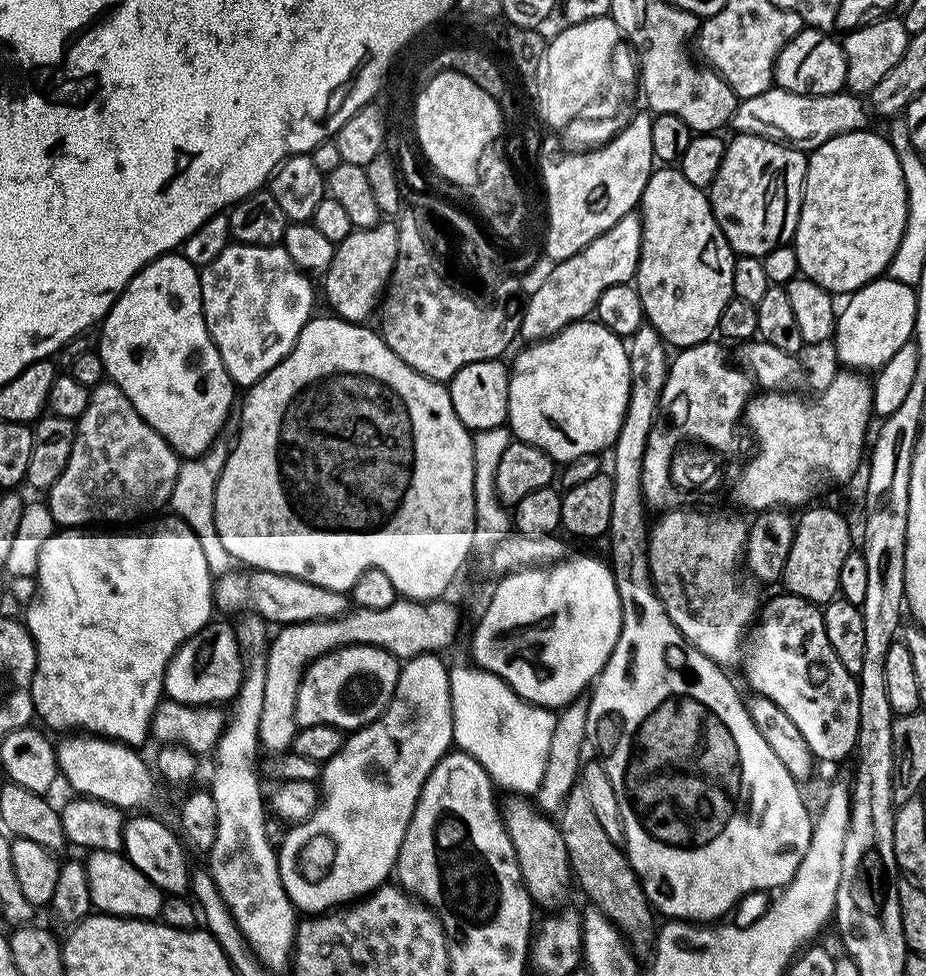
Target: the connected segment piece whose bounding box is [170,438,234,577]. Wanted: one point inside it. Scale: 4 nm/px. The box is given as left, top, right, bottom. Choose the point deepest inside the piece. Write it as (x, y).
(193, 496)

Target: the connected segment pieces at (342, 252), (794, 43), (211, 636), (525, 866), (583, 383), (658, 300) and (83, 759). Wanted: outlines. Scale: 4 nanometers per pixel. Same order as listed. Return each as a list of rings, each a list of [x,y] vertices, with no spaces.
[[[381,222],[375,224],[372,228],[357,228],[350,235],[343,240],[341,244],[336,245],[334,250],[334,262],[330,262],[330,270],[326,270],[322,277],[322,283],[324,283],[324,296],[328,299],[328,304],[333,313],[339,316],[341,320],[350,320],[353,322],[364,322],[367,321],[367,316],[377,311],[378,305],[381,303],[382,297],[384,295],[384,290],[388,286],[388,279],[390,274],[394,270],[394,258],[398,254],[398,230],[396,229],[395,223],[392,222]]]
[[[805,26],[797,36],[790,38],[790,42],[782,46],[772,71],[775,87],[803,96],[829,96],[841,91],[846,85],[846,54],[843,43],[828,34]]]
[[[216,623],[207,624],[202,631],[191,636],[172,655],[172,661],[169,662],[164,675],[164,696],[167,699],[183,704],[211,704],[213,706],[224,706],[236,699],[238,690],[244,681],[246,656],[240,647],[240,638],[236,634],[235,627],[231,623],[229,625]]]
[[[512,794],[507,797],[508,801],[503,801],[502,815],[504,825],[510,834],[510,842],[514,846],[516,861],[520,867],[520,877],[528,891],[528,897],[532,900],[537,909],[548,908],[544,910],[560,910],[565,907],[568,900],[568,887],[573,887],[574,877],[572,867],[566,854],[566,842],[560,833],[559,823],[555,819],[545,818],[538,811],[535,803],[531,799],[525,798],[519,794]]]
[[[595,318],[579,320],[550,338],[529,343],[510,360],[507,427],[515,439],[525,440],[557,462],[607,453],[622,430],[631,381],[625,341]]]
[[[660,166],[646,182],[646,190],[638,205],[638,215],[642,222],[642,242],[634,287],[642,298],[645,321],[664,339],[665,345],[676,350],[711,341],[718,318],[722,318],[722,306],[726,306],[726,302],[733,297],[734,253],[714,218],[709,193],[686,182],[679,167]]]
[[[68,734],[64,741],[56,744],[56,766],[59,775],[73,788],[73,793],[86,796],[90,800],[105,800],[107,804],[113,804],[116,808],[125,810],[144,810],[148,803],[156,796],[157,777],[153,769],[139,756],[135,747],[122,744],[118,740],[110,740],[95,734]]]

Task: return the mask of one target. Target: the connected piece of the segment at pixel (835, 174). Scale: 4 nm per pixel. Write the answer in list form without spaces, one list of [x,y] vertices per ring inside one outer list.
[[[861,130],[859,132],[847,132],[846,134],[838,134],[834,138],[830,138],[826,142],[822,142],[822,146],[818,146],[808,156],[808,169],[804,175],[804,197],[802,198],[802,206],[800,207],[800,217],[798,218],[798,226],[794,237],[794,247],[798,254],[798,266],[800,272],[807,276],[809,280],[818,282],[818,286],[822,286],[828,292],[833,294],[851,294],[858,291],[862,286],[866,286],[871,280],[881,279],[887,273],[888,267],[891,266],[891,259],[894,258],[895,251],[898,250],[900,241],[902,240],[903,230],[906,228],[907,222],[907,192],[906,183],[903,182],[902,168],[899,166],[898,155],[894,152],[887,135],[880,136],[873,130]]]

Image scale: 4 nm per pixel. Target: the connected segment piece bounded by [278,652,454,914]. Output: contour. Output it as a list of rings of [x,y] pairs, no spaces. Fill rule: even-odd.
[[[427,652],[421,656],[414,656],[411,660],[403,661],[400,669],[400,677],[396,683],[396,689],[392,695],[392,701],[388,708],[372,724],[364,728],[357,728],[345,739],[342,750],[334,754],[334,758],[324,761],[320,769],[318,787],[321,791],[320,802],[316,805],[314,814],[306,818],[302,824],[291,825],[284,841],[278,846],[278,859],[280,862],[280,877],[286,894],[290,897],[297,909],[304,914],[319,914],[335,909],[337,906],[351,904],[370,892],[375,892],[381,884],[385,883],[393,875],[396,867],[396,859],[402,850],[402,838],[406,838],[406,830],[410,826],[410,818],[414,814],[414,806],[422,794],[422,786],[434,770],[434,766],[453,747],[452,738],[452,691],[450,690],[450,668],[440,661],[439,655]]]

